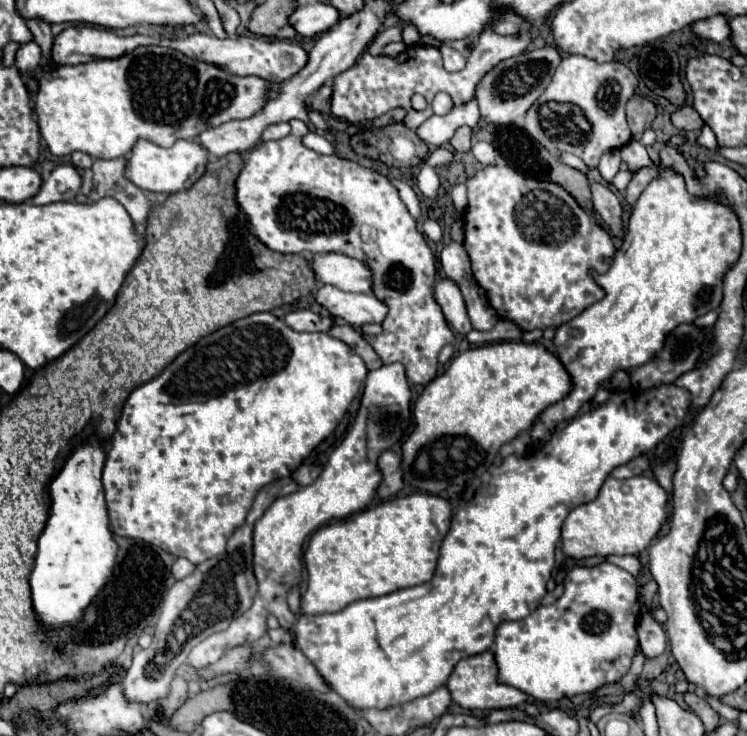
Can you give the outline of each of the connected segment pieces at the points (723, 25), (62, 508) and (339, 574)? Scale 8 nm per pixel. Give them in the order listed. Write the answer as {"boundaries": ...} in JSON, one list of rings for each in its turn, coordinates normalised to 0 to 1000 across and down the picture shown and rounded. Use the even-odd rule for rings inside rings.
{"boundaries":[[[[961,19],[961,22],[953,22],[953,24],[945,24],[945,27],[937,27],[937,30],[929,30],[926,33],[926,43],[937,52],[948,52],[953,57],[969,57],[977,52],[977,33],[975,33],[975,24]]],[[[118,598],[102,609],[83,641],[67,658],[67,704],[51,734],[48,766],[40,780],[43,818],[48,840],[59,856],[88,848],[102,851],[112,826],[150,783],[155,736],[145,720],[145,693],[137,663],[139,622],[137,606],[129,598]]],[[[557,668],[557,671],[509,682],[461,707],[431,715],[418,726],[412,747],[407,753],[410,772],[412,772],[412,799],[410,799],[410,807],[404,810],[407,834],[455,832],[477,815],[514,810],[533,799],[546,799],[546,796],[573,791],[581,783],[586,745],[594,726],[600,723],[602,704],[605,704],[605,690],[597,677],[573,671],[573,668]]]]}

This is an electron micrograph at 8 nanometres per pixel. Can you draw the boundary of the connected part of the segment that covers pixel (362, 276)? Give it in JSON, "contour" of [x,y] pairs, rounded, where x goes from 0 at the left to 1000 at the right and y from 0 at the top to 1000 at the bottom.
{"contour":[[[444,342],[420,348],[418,361],[431,386],[442,386],[463,397],[498,397],[498,367],[485,353]]]}

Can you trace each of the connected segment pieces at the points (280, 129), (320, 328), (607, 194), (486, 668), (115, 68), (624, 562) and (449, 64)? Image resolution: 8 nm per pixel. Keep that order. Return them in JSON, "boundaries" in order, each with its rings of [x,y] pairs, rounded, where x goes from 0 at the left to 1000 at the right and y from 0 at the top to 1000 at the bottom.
{"boundaries":[[[[375,166],[375,168],[361,168],[353,182],[351,182],[351,190],[375,190],[380,185],[388,182],[388,168],[386,166]]],[[[394,421],[380,432],[380,438],[399,451],[439,451],[447,443],[444,429],[434,432],[418,421]]],[[[803,247],[790,250],[790,261],[793,261],[795,285],[801,288],[809,307],[817,313],[819,321],[833,321],[835,318],[835,313],[833,313],[833,291],[835,291],[835,285],[833,285],[830,269],[814,253],[809,253]]],[[[656,883],[648,889],[640,889],[640,891],[616,897],[610,902],[608,913],[602,916],[597,932],[605,943],[605,951],[624,965],[651,967],[651,965],[664,965],[664,962],[693,962],[693,959],[704,957],[704,951],[707,951],[704,940],[667,927],[667,905],[664,905],[664,894]]],[[[217,63],[182,65],[179,71],[153,82],[120,82],[102,90],[75,90],[67,98],[54,98],[54,120],[46,133],[46,152],[51,158],[54,182],[62,190],[72,212],[88,212],[102,204],[115,207],[126,215],[150,217],[169,212],[185,188],[195,188],[212,198],[230,198],[236,190],[257,190],[270,177],[319,163],[335,160],[356,141],[356,120],[375,120],[372,114],[353,111],[343,103],[313,103],[292,90],[257,82],[238,68]]],[[[817,755],[814,758],[819,766],[825,766],[825,769],[830,769],[830,772],[835,772],[838,777],[843,777],[849,785],[854,785],[857,783],[857,761],[851,758],[851,755]]],[[[594,60],[589,65],[589,71],[592,71],[592,79],[594,79],[594,92],[600,98],[613,98],[613,95],[618,95],[624,90],[624,79],[616,71],[610,71],[608,65],[602,65],[600,60]]]]}

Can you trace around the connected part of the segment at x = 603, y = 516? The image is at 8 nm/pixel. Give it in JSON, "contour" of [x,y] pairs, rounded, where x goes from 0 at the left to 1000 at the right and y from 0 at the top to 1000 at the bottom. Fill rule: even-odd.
{"contour":[[[849,647],[841,652],[814,649],[798,679],[771,688],[752,712],[755,753],[776,761],[790,755],[854,753],[865,747],[892,709],[897,671],[870,647]]]}

